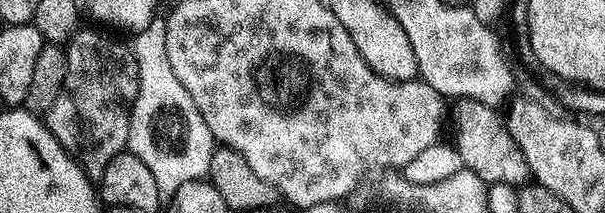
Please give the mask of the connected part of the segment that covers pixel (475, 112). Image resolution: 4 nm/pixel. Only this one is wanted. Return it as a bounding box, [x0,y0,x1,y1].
[452,97,531,187]

